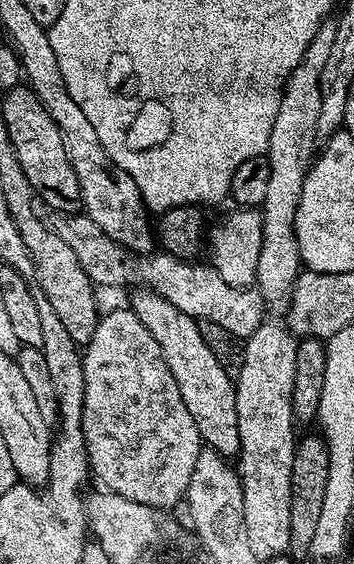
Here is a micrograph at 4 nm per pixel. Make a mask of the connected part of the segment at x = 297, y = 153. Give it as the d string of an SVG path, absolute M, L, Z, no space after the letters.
M335 21L321 22L310 48L302 52L298 68L290 72L282 92L282 104L278 104L278 116L274 116L274 128L270 128L270 144L267 159L270 164L270 181L266 200L262 207L262 252L258 258L256 281L264 295L264 304L269 311L283 315L292 300L292 285L302 273L300 249L296 239L296 209L302 196L304 177L318 153L318 111L322 108L322 68L330 57L330 47L334 45Z

